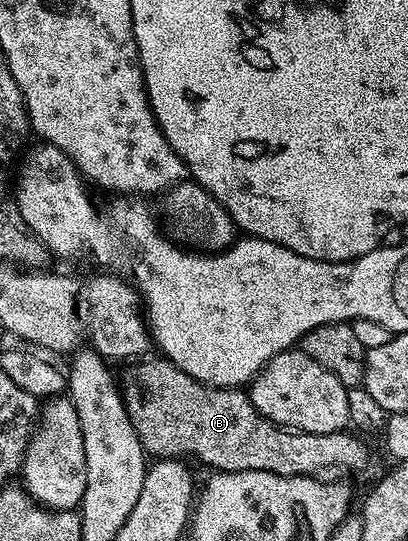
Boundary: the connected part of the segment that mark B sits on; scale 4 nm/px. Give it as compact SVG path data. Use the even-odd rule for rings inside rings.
M156 358L157 360L142 359L129 373L125 376L125 386L123 382L123 399L125 409L131 418L131 422L135 426L135 434L139 438L139 442L143 445L146 453L150 457L160 458L162 460L172 460L174 458L186 458L185 456L194 456L201 464L210 464L210 469L218 472L246 472L247 470L263 470L271 474L279 474L280 476L316 476L324 477L324 472L330 472L330 477L341 478L344 472L361 472L369 464L369 452L365 449L365 444L361 440L356 440L353 436L348 436L348 431L342 430L332 432L331 434L311 434L310 432L299 432L282 428L279 424L273 424L263 414L259 414L259 410L255 410L255 406L249 401L248 395L244 391L236 388L215 388L212 384L204 384L195 378L191 378L191 374L187 374L183 370L176 368L174 364L170 364L164 358Z

